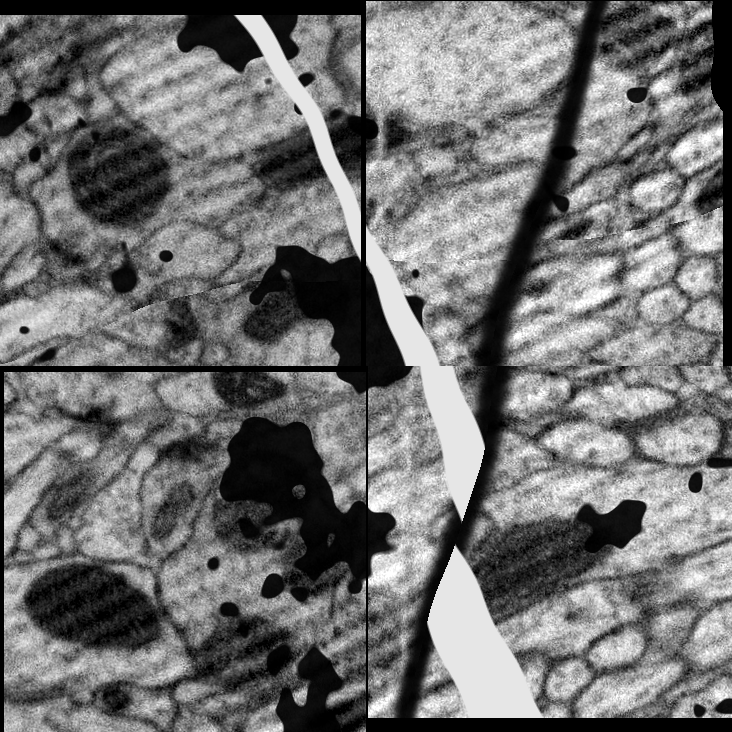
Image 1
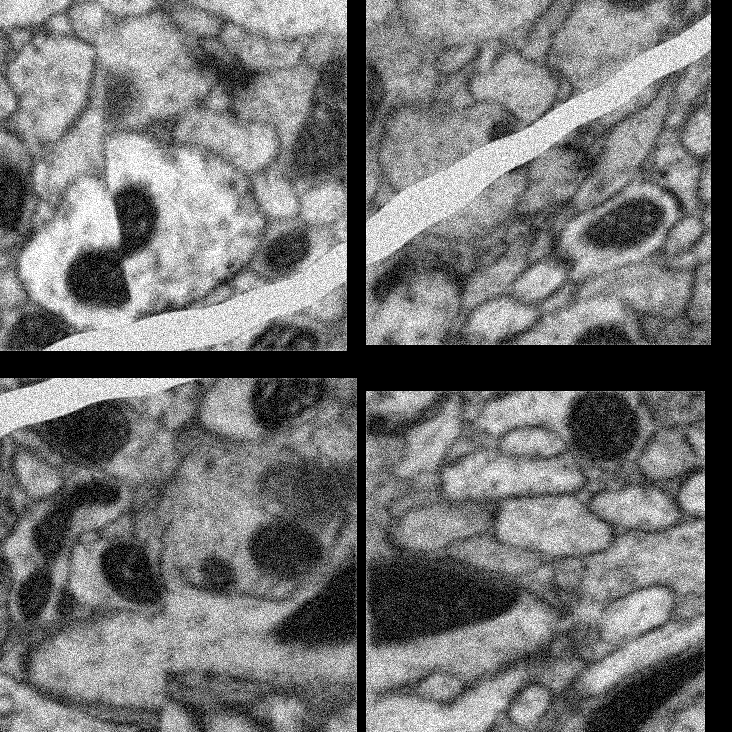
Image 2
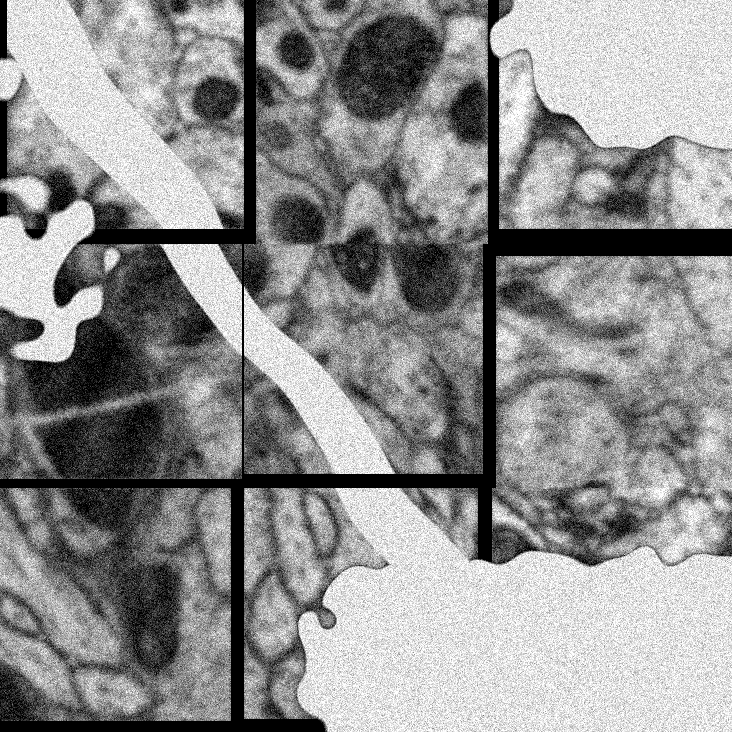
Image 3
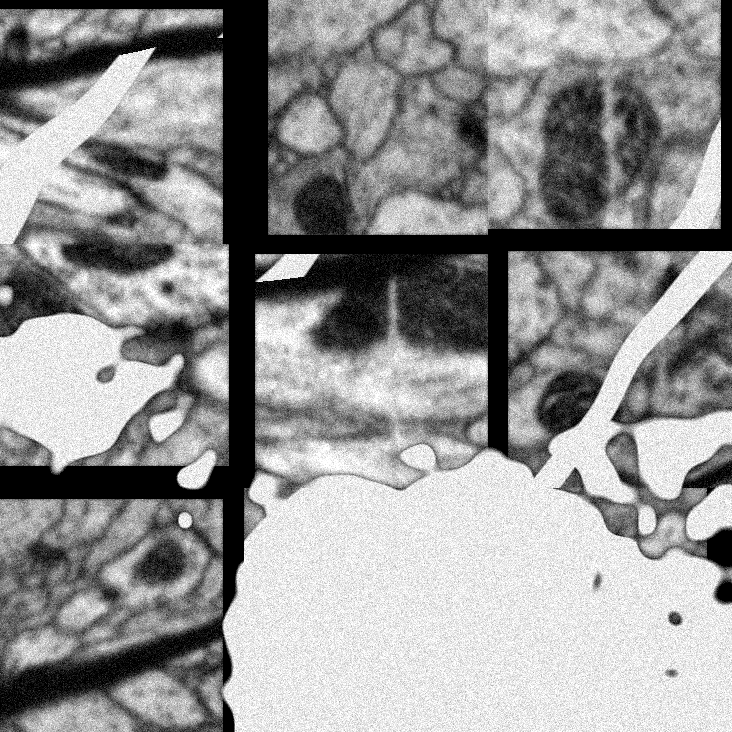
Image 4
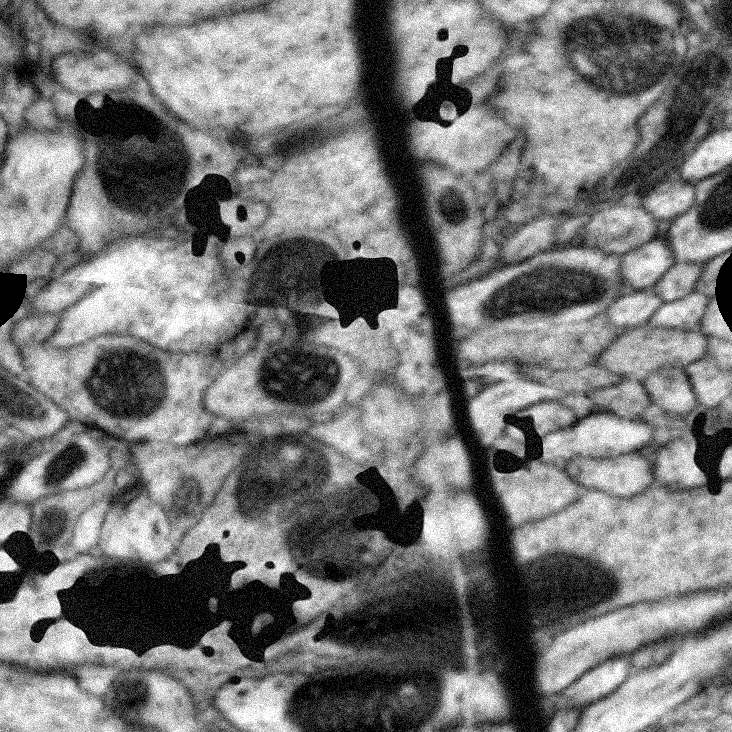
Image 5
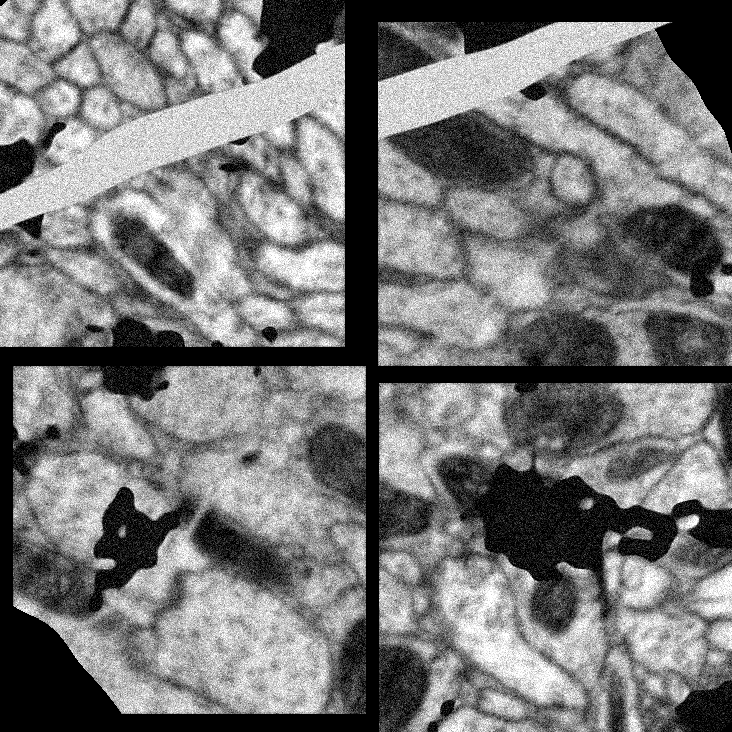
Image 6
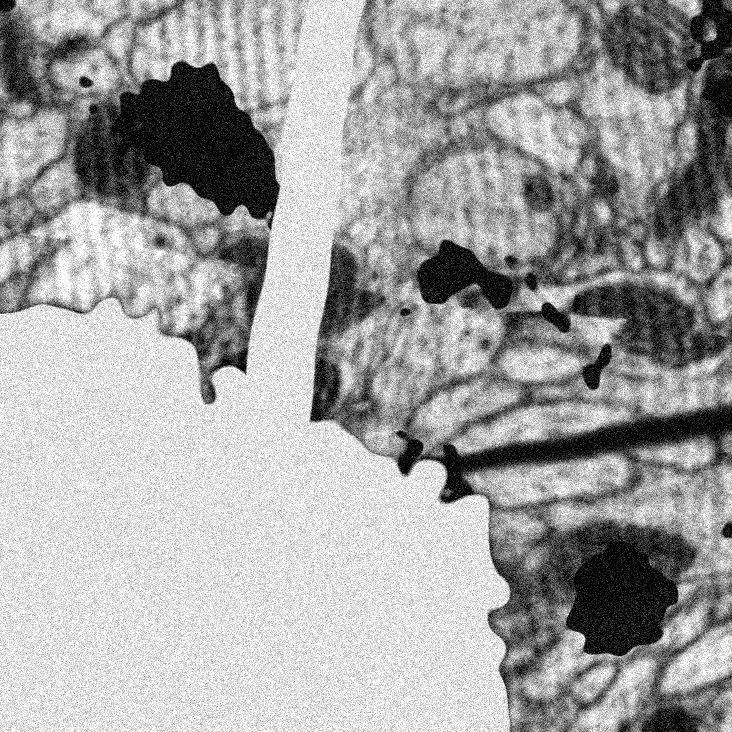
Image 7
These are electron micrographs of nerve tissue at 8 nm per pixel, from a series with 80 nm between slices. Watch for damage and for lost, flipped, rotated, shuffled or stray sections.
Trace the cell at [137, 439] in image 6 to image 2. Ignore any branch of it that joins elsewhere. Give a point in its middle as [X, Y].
[524, 88]

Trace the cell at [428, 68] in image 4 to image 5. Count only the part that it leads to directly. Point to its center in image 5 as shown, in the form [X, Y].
[83, 72]

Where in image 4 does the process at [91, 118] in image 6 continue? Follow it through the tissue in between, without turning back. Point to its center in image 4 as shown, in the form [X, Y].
[216, 580]

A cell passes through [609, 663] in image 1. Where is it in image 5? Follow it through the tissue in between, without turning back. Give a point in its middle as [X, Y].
[602, 681]

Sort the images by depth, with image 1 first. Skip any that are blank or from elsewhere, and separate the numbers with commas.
1, 6, 5, 7, 3, 2, 4

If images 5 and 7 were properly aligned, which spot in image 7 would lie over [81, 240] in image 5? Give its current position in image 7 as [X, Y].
[44, 207]

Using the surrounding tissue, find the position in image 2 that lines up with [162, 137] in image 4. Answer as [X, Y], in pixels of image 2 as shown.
[196, 654]

